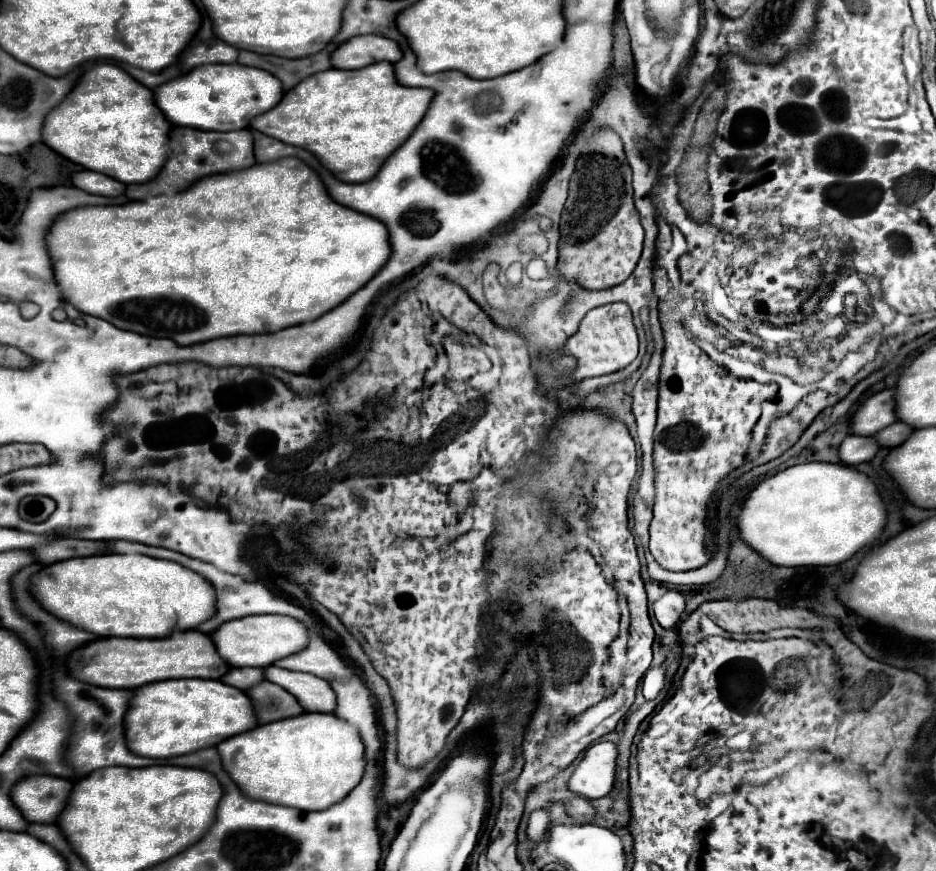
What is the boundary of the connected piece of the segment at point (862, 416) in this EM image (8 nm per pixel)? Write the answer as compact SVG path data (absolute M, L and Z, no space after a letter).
M885 389L867 397L859 405L859 409L851 417L851 433L869 437L895 421L893 389Z

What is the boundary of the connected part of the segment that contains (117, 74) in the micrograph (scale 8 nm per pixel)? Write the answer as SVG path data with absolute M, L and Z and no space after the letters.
M95 63L71 93L47 113L43 143L65 159L113 177L125 185L145 183L161 171L169 153L169 121L153 101L151 89L113 63Z

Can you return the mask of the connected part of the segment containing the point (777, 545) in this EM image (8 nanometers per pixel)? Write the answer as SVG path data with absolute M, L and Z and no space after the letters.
M801 463L783 469L749 491L737 515L739 537L779 567L839 565L873 543L887 521L877 487L847 465Z

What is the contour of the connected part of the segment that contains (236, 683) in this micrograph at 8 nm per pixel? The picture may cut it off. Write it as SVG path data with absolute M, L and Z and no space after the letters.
M233 667L233 669L227 671L227 675L221 677L221 681L225 681L227 685L233 685L233 687L245 691L245 689L249 689L249 687L253 687L253 685L263 681L263 669L251 669L251 667L235 669Z

